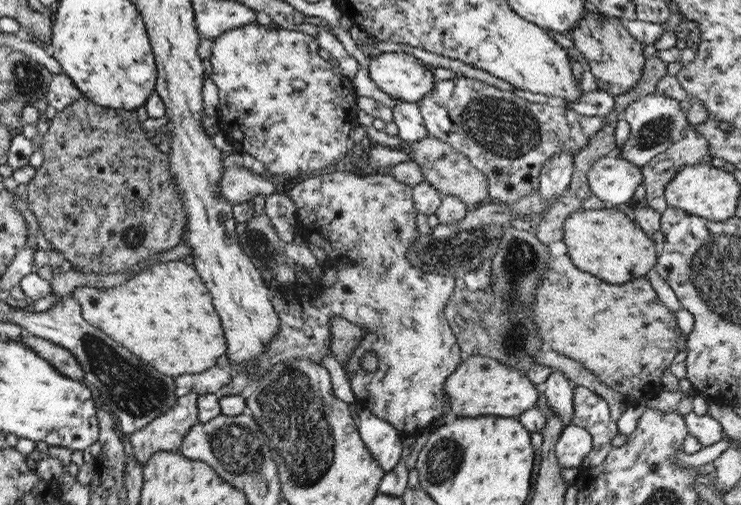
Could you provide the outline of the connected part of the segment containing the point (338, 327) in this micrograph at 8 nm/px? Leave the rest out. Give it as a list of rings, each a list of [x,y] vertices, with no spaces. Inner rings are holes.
[[[331,316],[327,323],[329,324],[329,335],[331,336],[329,351],[334,359],[342,365],[358,345],[361,336],[365,336],[365,330],[351,324],[345,318],[339,318],[339,316]]]

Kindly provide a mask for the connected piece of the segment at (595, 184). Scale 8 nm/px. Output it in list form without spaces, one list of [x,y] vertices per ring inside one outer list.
[[[613,154],[595,160],[586,177],[590,194],[607,207],[629,202],[635,187],[642,182],[639,168]]]

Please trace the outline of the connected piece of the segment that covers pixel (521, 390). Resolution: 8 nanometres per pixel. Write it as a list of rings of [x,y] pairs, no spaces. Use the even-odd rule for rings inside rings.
[[[479,355],[461,360],[459,366],[445,378],[441,388],[457,418],[481,415],[516,418],[523,410],[535,407],[538,392],[538,386],[531,383],[521,371]]]

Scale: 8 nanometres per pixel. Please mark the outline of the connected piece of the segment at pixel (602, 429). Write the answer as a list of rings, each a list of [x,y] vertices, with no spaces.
[[[573,385],[571,403],[573,416],[569,423],[585,429],[592,438],[584,465],[597,466],[611,450],[611,440],[618,433],[616,422],[610,418],[605,401],[586,387]]]

